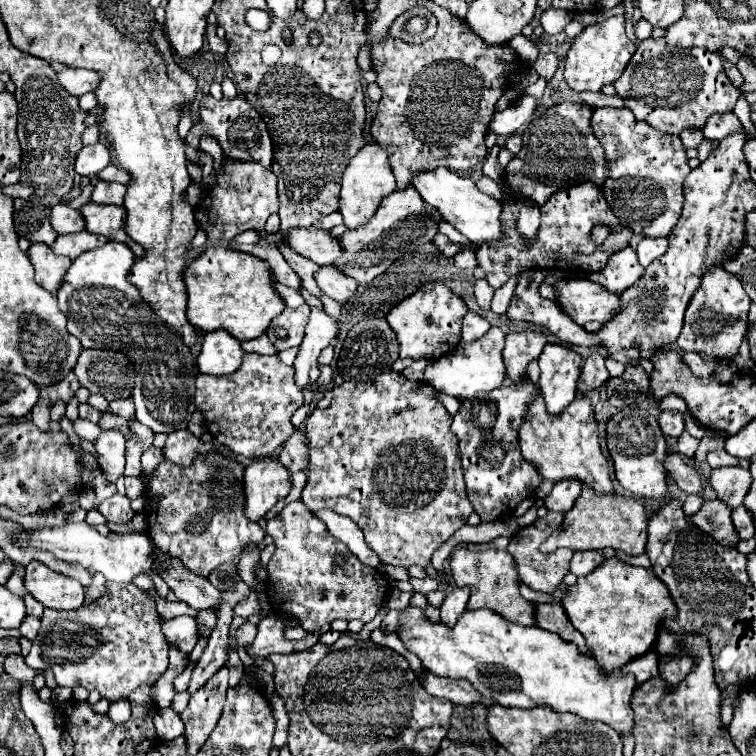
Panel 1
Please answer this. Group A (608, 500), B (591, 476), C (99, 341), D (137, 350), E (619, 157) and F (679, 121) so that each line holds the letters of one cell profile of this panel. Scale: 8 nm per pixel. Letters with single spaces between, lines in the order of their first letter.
A
B
C D
E
F

